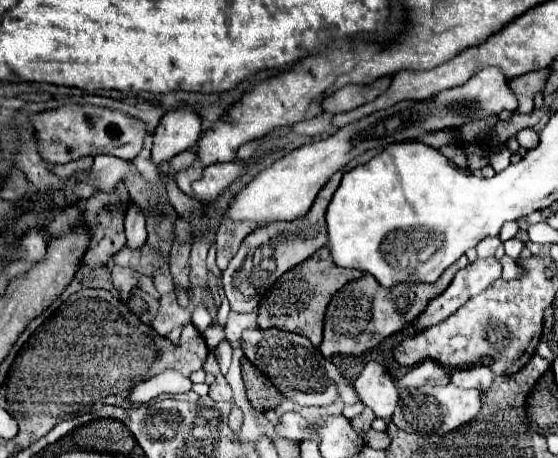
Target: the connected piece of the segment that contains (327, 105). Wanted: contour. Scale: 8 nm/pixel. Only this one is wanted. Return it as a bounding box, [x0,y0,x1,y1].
[321,77,391,115]

